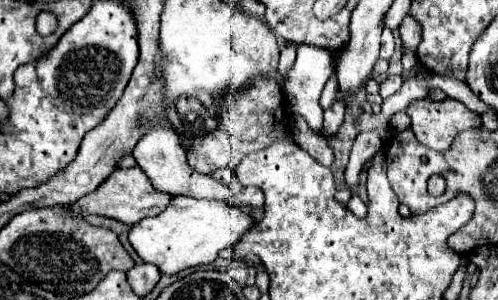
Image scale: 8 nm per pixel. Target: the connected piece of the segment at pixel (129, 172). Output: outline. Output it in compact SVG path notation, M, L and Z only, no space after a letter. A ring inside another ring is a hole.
M131 167L131 169L115 169L101 185L95 193L89 193L85 197L81 197L73 207L75 213L85 215L85 213L99 213L105 217L113 217L119 219L123 223L139 223L145 217L153 217L159 215L161 211L167 209L169 201L173 199L173 195L157 191L149 177L141 171L141 167Z

